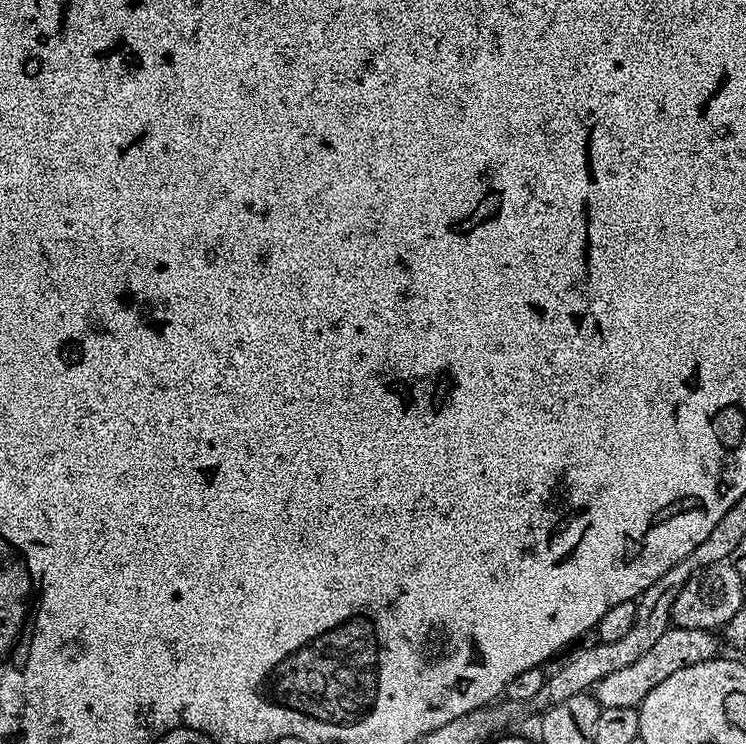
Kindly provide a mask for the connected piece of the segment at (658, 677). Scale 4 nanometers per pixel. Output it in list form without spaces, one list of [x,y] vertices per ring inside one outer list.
[[[669,626],[666,634],[662,634],[662,638],[658,638],[658,642],[654,642],[653,648],[647,654],[642,654],[642,658],[638,658],[638,662],[630,662],[630,666],[622,666],[622,670],[614,670],[614,674],[606,674],[606,678],[602,678],[596,683],[594,686],[596,701],[600,703],[601,708],[609,708],[610,706],[636,708],[644,701],[646,694],[650,694],[650,690],[654,690],[654,686],[658,686],[658,682],[666,682],[666,678],[670,678],[670,674],[675,674],[678,670],[686,670],[686,666],[694,666],[703,660],[717,659],[719,652],[716,651],[719,648],[722,648],[722,644],[715,631]]]

